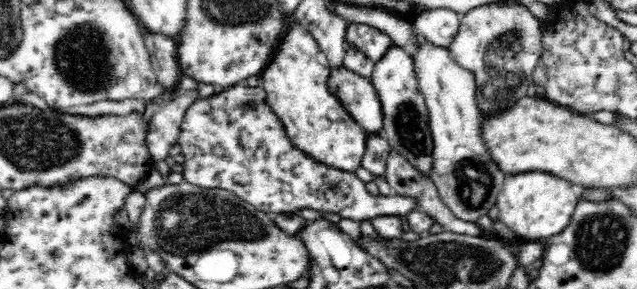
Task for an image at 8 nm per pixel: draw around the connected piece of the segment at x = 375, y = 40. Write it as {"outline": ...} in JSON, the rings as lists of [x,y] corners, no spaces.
{"outline":[[[361,23],[349,24],[345,43],[352,45],[375,62],[380,61],[393,46],[392,39],[386,33]]]}

